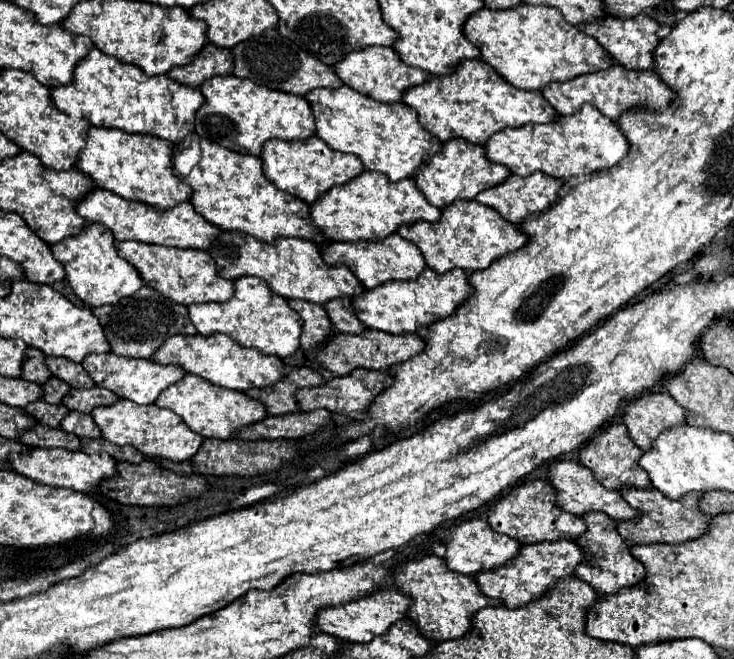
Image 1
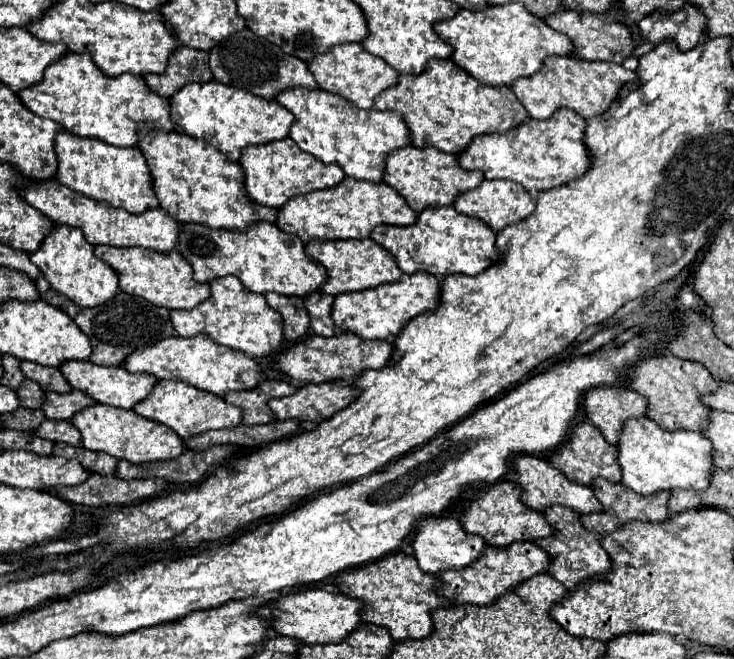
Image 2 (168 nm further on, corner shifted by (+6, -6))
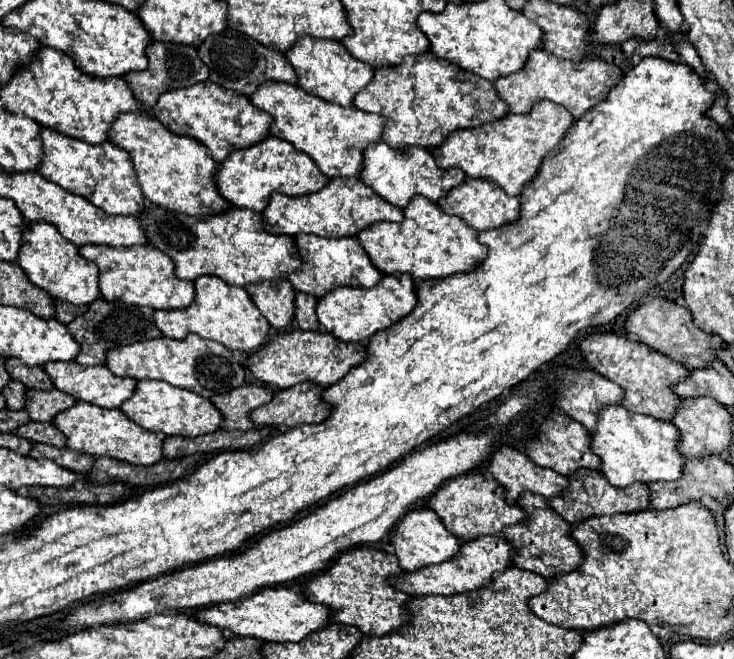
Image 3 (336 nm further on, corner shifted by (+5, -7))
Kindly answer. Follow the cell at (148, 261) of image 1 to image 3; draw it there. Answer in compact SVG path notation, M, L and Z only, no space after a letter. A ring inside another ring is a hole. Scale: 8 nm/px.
M85 245L79 253L93 261L99 269L99 291L105 301L121 301L125 305L145 305L155 310L183 309L195 297L191 281L177 279L173 275L173 261L149 245L135 247L97 247Z

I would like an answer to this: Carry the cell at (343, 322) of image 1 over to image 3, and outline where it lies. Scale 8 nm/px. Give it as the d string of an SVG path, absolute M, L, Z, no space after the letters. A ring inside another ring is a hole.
M297 293L295 295L295 323L299 329L303 331L317 331L319 323L317 323L317 315L315 315L315 305L317 299L305 293Z

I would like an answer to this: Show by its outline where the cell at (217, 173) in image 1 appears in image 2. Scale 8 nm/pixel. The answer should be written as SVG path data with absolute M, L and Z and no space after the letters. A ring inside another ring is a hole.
M180 132L148 134L148 138L140 142L140 150L148 160L160 208L164 208L178 222L224 230L246 230L256 222L276 224L276 208L256 204L248 198L242 166L228 160L214 146L208 146L208 142L200 142Z

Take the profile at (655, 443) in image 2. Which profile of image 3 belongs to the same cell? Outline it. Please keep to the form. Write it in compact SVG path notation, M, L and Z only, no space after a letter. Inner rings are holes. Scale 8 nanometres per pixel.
M621 405L601 407L597 427L591 433L591 451L601 459L599 471L615 487L627 487L637 481L675 481L685 465L685 457L677 451L677 429L671 421L637 415Z

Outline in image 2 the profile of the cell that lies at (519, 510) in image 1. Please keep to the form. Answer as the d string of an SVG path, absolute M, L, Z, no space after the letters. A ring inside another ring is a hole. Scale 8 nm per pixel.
M502 480L496 482L490 488L484 488L480 492L476 492L474 500L470 502L468 510L464 512L464 516L460 518L462 526L466 532L482 536L490 546L510 546L514 542L524 542L524 540L538 540L538 538L546 538L550 534L554 534L554 528L548 524L546 516L528 508L522 502L522 488L516 482L510 480Z

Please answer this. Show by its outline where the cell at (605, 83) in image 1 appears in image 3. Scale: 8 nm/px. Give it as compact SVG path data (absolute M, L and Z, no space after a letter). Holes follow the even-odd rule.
M533 49L529 51L529 57L521 71L497 79L493 87L497 95L507 103L511 113L529 113L533 103L547 99L565 107L575 119L579 119L593 105L597 105L599 101L605 101L607 93L611 91L613 85L619 83L621 77L623 73L617 65L605 63L601 59L571 61L571 59L559 59L547 53L545 49Z

